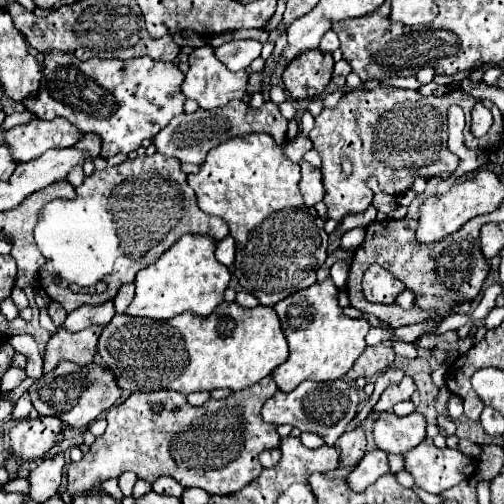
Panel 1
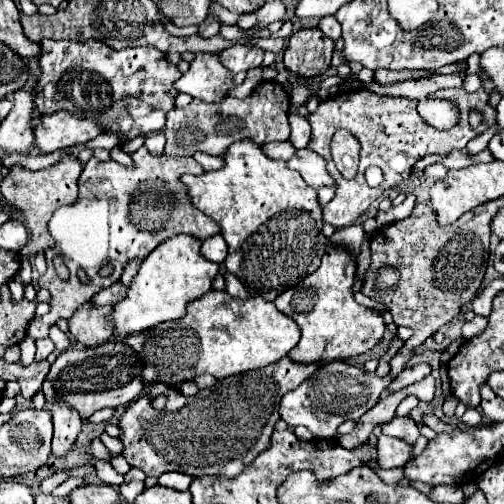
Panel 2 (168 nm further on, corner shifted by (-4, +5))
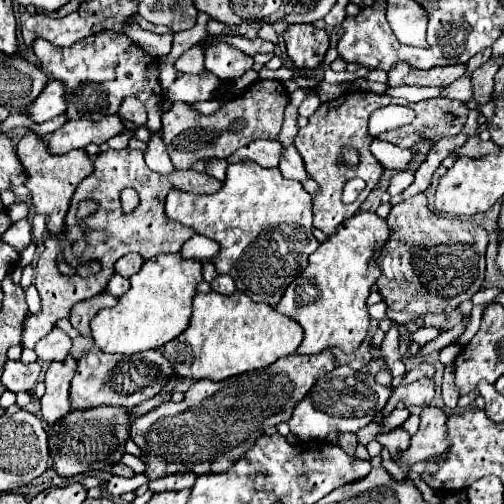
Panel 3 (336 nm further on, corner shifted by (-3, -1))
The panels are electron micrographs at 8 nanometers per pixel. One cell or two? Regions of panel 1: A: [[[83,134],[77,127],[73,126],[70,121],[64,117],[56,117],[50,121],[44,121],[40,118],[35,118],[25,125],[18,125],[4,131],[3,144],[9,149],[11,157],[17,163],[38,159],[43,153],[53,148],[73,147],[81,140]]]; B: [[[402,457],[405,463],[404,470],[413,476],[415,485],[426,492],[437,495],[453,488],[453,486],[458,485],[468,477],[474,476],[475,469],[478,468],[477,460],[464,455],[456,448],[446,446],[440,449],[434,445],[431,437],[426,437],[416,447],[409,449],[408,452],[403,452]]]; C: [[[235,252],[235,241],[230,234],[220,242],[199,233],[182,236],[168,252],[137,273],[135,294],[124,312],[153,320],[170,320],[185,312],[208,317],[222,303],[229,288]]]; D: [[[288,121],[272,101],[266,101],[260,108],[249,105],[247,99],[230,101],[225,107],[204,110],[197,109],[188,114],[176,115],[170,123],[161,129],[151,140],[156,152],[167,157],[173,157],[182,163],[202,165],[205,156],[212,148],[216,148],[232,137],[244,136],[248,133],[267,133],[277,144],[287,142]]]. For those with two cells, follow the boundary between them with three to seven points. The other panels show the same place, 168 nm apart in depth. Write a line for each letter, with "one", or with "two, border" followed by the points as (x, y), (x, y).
A: one
B: one
C: two, border (218, 242), (214, 255), (229, 268)
D: one

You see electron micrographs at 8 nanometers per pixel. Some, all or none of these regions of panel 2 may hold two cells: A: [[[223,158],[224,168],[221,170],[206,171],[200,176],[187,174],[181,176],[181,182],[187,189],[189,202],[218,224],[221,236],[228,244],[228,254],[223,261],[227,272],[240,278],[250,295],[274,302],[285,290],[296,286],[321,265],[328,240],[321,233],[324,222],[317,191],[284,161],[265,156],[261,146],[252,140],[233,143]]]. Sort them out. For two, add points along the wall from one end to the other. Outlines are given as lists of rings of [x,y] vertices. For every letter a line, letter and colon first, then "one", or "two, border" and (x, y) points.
A: one

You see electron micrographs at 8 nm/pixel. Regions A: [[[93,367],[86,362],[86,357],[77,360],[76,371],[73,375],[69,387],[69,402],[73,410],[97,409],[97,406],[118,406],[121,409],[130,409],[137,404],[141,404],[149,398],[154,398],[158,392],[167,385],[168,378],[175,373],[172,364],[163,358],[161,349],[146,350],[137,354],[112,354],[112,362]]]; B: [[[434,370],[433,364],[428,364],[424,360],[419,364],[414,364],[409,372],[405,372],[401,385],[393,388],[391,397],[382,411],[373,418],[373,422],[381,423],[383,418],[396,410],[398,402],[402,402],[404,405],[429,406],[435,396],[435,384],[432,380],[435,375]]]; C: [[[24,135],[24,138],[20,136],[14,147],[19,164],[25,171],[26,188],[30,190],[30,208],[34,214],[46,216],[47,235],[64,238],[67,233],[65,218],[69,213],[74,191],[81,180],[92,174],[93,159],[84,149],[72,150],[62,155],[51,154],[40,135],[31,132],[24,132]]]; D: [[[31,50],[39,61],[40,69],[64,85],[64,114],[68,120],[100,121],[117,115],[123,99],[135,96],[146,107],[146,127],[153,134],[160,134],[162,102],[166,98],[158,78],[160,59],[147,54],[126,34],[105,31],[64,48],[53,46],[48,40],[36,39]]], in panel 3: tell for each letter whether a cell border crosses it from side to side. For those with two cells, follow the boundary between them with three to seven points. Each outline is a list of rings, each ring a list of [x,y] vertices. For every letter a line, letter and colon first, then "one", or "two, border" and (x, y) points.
A: one
B: two, border (431, 379), (421, 378), (401, 385)
C: one
D: one

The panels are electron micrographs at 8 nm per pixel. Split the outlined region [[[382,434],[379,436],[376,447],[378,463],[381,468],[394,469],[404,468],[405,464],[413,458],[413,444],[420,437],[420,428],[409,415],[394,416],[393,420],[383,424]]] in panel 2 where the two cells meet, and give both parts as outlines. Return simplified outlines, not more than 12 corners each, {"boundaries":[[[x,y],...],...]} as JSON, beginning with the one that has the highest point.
{"boundaries":[[[409,415],[394,416],[382,434],[411,445],[420,428]],[[381,434],[376,443],[381,468],[404,468],[413,458],[405,440]]]}

